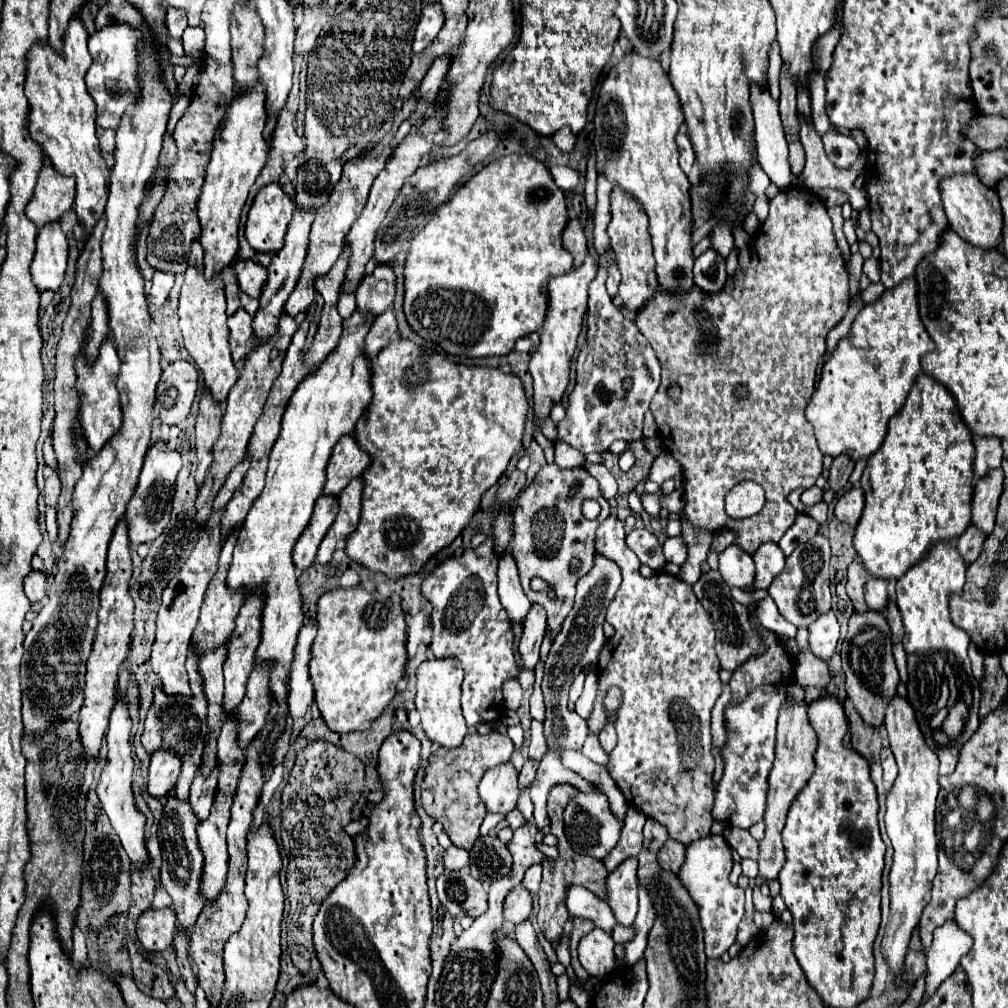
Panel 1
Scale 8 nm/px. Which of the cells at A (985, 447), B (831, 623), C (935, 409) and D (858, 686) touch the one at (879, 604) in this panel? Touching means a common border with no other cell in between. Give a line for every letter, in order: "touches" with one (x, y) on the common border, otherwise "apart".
A: apart
B: apart
C: touches (879, 578)
D: touches (876, 610)

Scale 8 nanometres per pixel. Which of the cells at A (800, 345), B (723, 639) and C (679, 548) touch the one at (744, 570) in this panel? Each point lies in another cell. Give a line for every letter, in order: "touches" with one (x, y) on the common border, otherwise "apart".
A: touches (742, 549)
B: touches (723, 578)
C: apart

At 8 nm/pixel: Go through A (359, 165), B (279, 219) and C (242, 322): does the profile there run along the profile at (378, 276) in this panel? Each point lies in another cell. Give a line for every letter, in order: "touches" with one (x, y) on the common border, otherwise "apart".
A: apart
B: apart
C: apart

